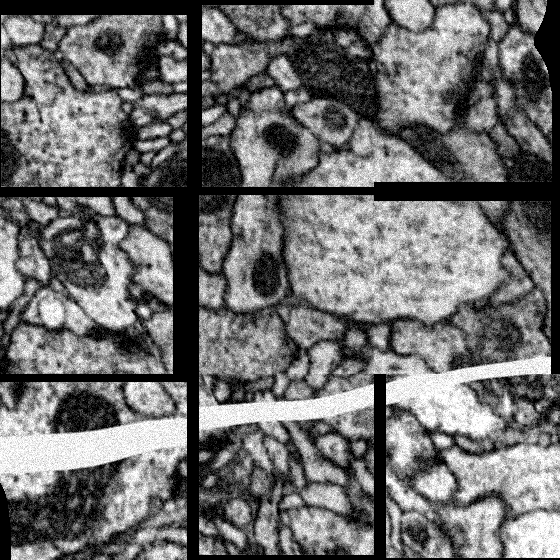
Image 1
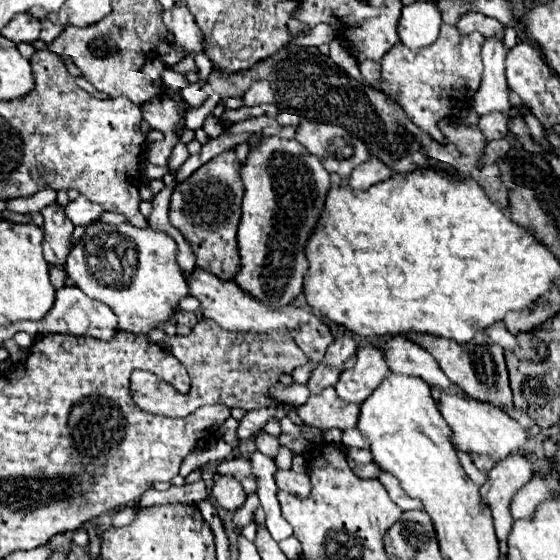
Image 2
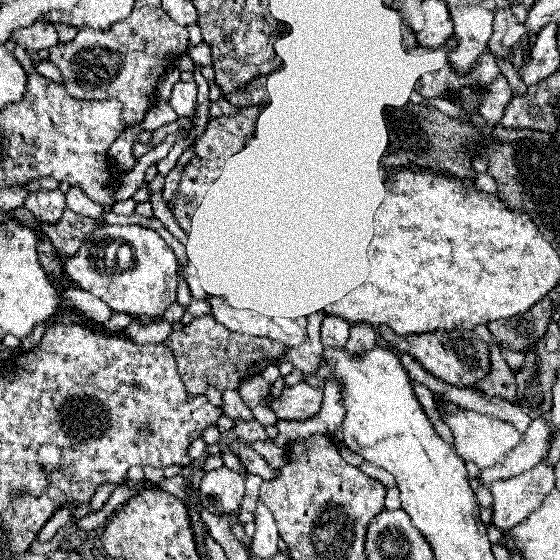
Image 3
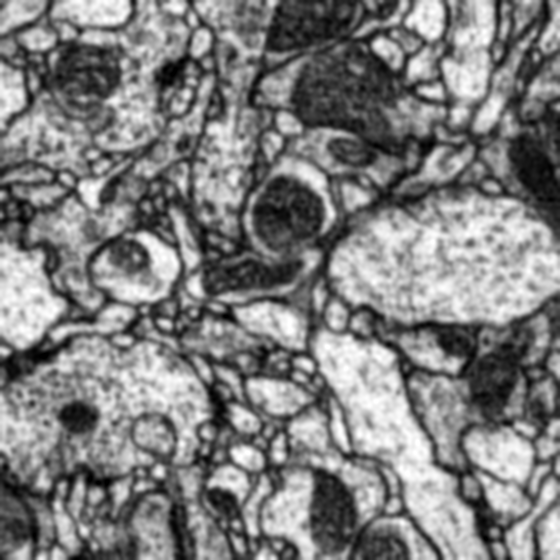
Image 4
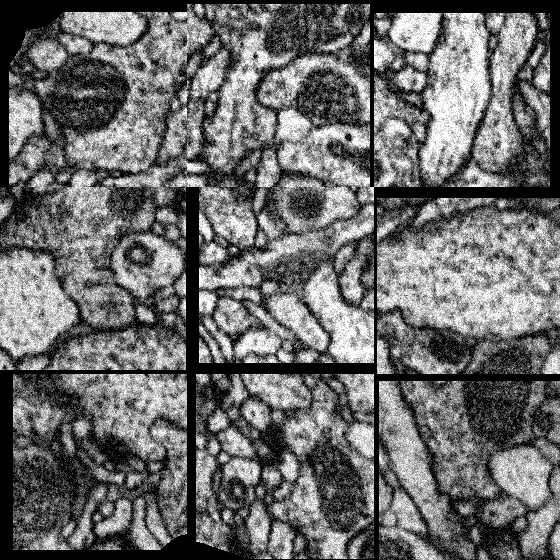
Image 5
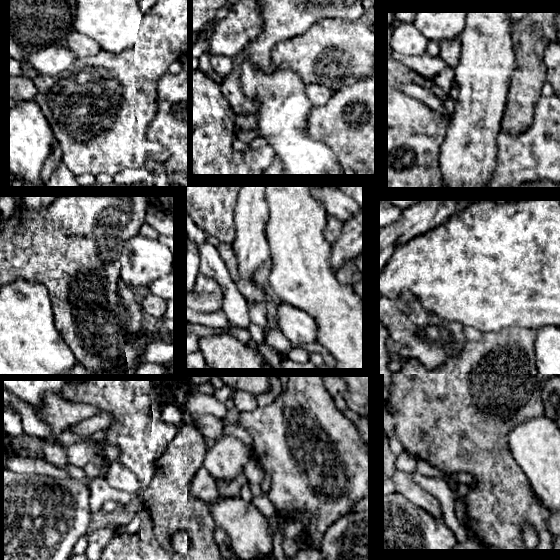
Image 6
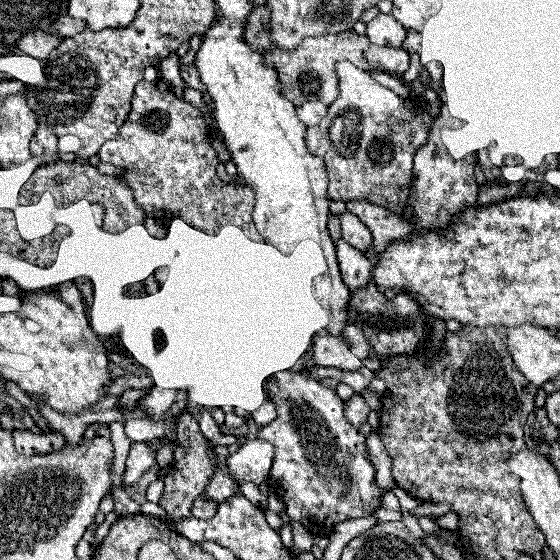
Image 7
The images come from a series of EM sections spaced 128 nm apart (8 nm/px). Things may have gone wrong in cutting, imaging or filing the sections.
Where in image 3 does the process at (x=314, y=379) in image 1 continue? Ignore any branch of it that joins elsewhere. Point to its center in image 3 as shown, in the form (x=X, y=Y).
(x=306, y=359)

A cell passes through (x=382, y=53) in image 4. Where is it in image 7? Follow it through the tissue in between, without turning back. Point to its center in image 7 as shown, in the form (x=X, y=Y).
(x=386, y=31)

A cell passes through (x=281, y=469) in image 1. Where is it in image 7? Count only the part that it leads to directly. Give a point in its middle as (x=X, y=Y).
(x=263, y=412)

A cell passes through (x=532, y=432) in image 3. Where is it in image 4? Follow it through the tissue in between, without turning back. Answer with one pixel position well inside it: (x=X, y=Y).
(x=559, y=431)

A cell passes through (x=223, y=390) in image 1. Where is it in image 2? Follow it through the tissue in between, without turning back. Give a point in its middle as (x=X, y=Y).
(x=228, y=431)

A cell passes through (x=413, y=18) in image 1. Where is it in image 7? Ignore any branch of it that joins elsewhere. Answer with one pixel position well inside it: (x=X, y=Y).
(x=419, y=4)

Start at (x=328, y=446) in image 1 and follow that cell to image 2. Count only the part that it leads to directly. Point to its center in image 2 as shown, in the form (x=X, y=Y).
(x=370, y=472)

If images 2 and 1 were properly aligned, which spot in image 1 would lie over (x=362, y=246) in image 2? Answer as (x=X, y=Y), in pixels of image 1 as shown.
(x=356, y=228)

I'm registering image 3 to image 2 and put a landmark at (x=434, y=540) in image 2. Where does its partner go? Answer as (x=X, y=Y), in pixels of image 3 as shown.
(x=423, y=537)

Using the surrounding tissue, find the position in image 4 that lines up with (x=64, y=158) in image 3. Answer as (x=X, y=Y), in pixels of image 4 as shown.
(x=64, y=158)

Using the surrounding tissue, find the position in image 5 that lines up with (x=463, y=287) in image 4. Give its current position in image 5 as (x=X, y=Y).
(x=466, y=298)

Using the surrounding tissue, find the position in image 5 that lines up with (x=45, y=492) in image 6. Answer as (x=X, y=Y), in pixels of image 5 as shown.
(x=54, y=459)

